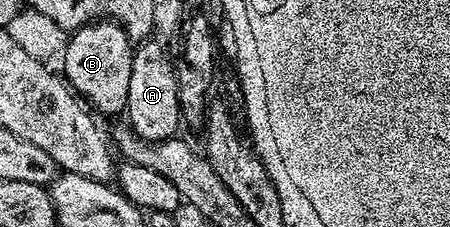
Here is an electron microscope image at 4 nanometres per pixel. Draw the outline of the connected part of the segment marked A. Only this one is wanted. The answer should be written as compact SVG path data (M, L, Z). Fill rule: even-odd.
M144 40L134 47L131 56L131 75L129 76L129 96L127 97L127 108L125 118L128 118L130 129L144 143L152 144L174 138L180 133L181 115L179 112L179 101L177 100L177 76L175 75L176 63L171 62L167 55L164 43L159 40Z

